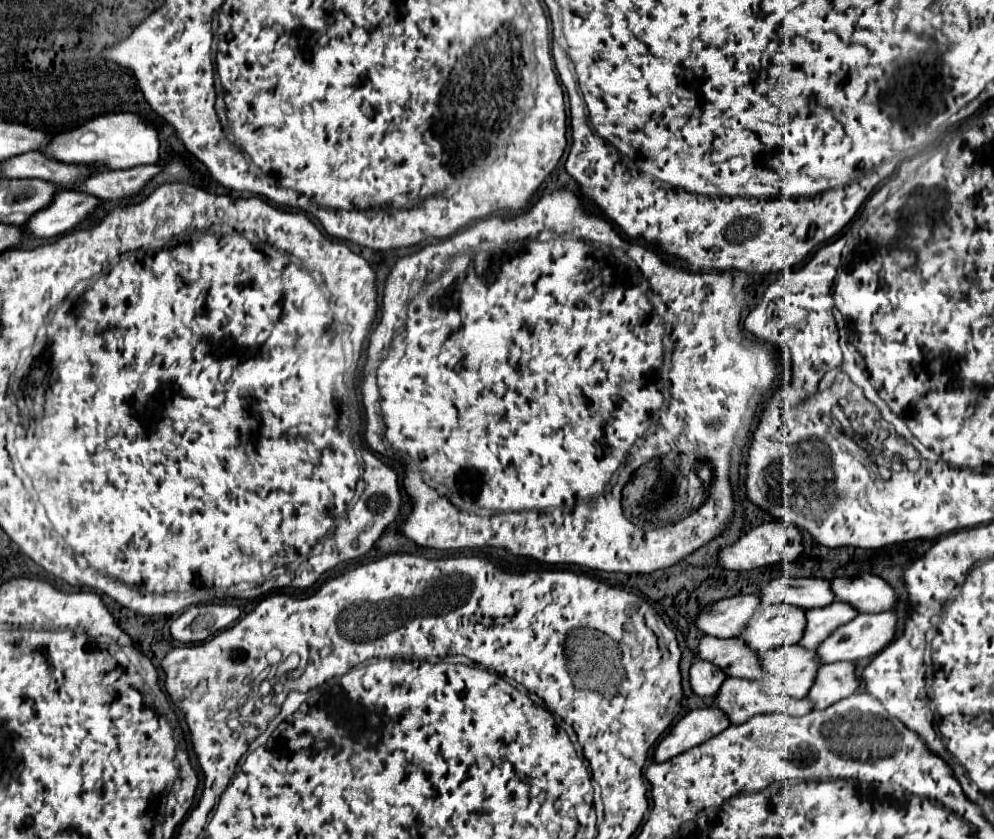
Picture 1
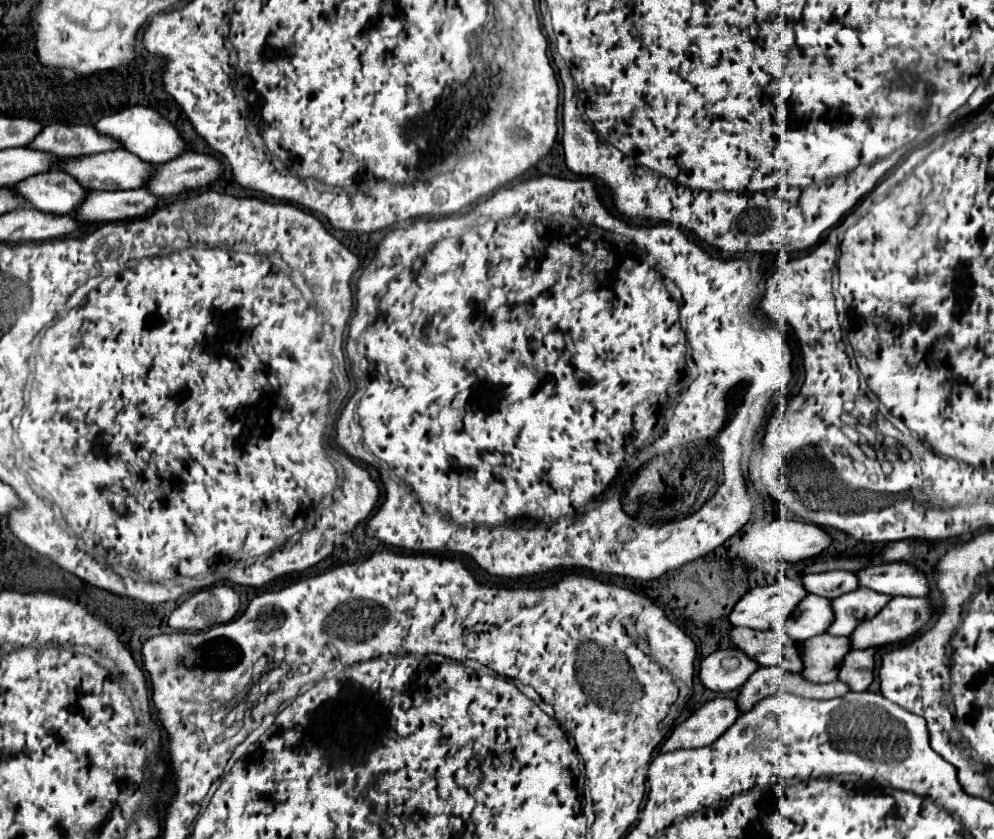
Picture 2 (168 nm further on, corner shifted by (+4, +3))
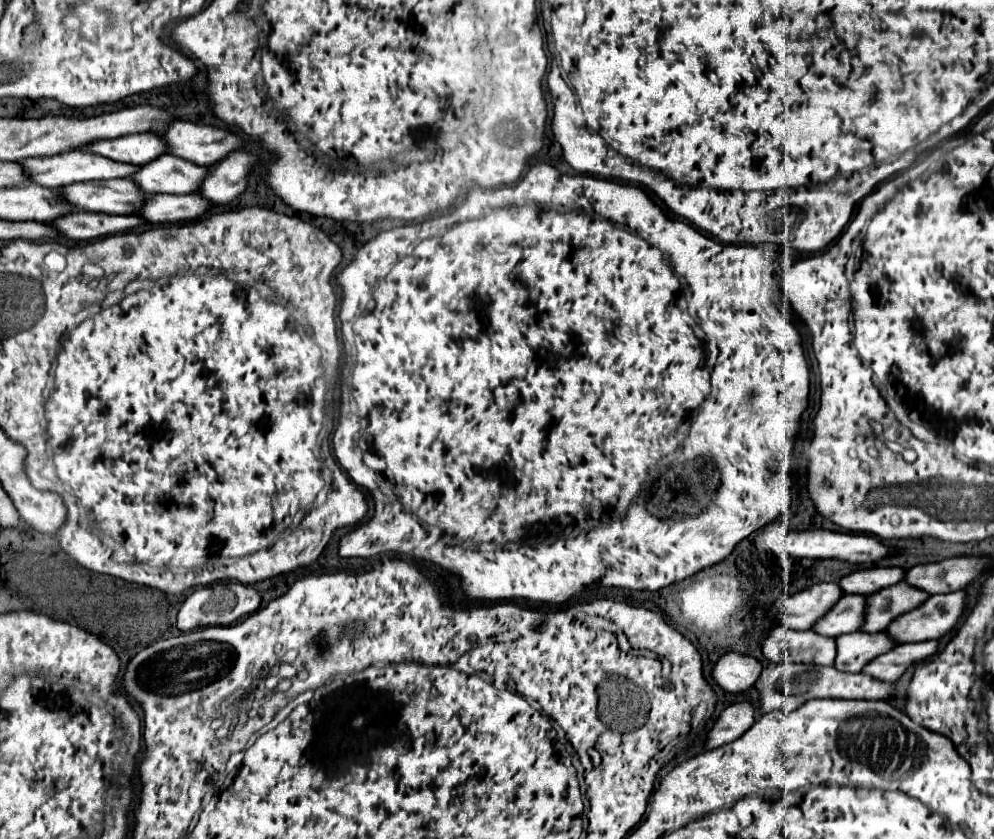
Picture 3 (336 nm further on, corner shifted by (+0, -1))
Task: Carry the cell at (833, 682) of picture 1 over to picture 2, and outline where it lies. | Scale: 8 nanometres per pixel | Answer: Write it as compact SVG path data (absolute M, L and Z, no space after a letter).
M876 647L862 649L862 651L850 651L846 659L842 661L838 679L850 685L852 691L866 691L870 683L874 681L874 657Z

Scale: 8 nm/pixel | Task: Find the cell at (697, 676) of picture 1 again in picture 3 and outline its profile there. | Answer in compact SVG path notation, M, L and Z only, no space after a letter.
M730 651L718 659L718 663L714 665L712 677L724 691L742 693L756 683L756 679L760 677L760 671L762 671L760 661L756 661L750 655Z

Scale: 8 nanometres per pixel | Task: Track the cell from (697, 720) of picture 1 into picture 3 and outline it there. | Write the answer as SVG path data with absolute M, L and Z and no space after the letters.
M746 701L734 703L718 715L716 723L706 735L704 749L716 749L720 745L732 743L734 739L744 735L744 731L748 731L752 725L754 725L754 707Z

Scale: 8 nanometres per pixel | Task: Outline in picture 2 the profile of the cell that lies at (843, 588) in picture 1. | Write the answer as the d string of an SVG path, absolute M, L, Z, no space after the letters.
M906 561L862 569L858 571L858 579L860 585L892 597L926 597L930 593L930 583L924 571Z

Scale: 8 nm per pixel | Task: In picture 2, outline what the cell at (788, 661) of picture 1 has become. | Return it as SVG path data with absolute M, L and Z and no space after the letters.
M818 635L800 643L804 671L802 675L812 683L830 683L840 671L844 655L850 651L848 637L836 635Z

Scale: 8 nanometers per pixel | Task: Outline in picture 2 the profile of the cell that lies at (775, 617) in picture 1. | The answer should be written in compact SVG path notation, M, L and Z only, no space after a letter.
M808 595L808 599L800 601L800 611L792 615L782 627L794 641L804 641L828 631L828 623L832 623L832 601Z

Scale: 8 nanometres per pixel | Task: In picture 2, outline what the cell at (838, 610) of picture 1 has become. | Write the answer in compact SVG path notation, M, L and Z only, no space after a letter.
M860 587L852 593L846 593L832 601L834 607L834 623L830 625L830 635L850 635L856 629L860 619L870 619L878 615L882 607L890 601L890 595L878 595L876 591L868 591L868 587Z

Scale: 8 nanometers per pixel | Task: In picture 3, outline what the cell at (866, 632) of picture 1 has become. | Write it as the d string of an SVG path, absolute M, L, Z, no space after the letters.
M964 591L930 595L920 607L896 617L886 633L898 645L940 639L958 623L964 603Z

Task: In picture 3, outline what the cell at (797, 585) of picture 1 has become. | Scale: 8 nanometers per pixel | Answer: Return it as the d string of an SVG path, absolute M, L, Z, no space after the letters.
M872 567L842 577L840 589L846 595L870 595L880 587L888 587L902 581L902 577L904 577L904 569L900 567Z

